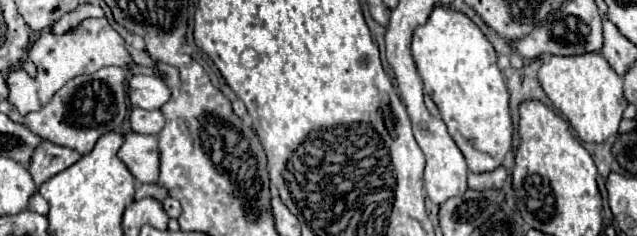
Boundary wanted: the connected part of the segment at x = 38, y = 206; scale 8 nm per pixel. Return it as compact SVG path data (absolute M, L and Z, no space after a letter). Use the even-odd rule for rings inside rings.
M34 194L32 198L30 198L30 204L28 204L28 210L32 210L32 212L36 212L36 214L42 214L42 216L46 216L48 214L48 202L40 196L40 194Z

